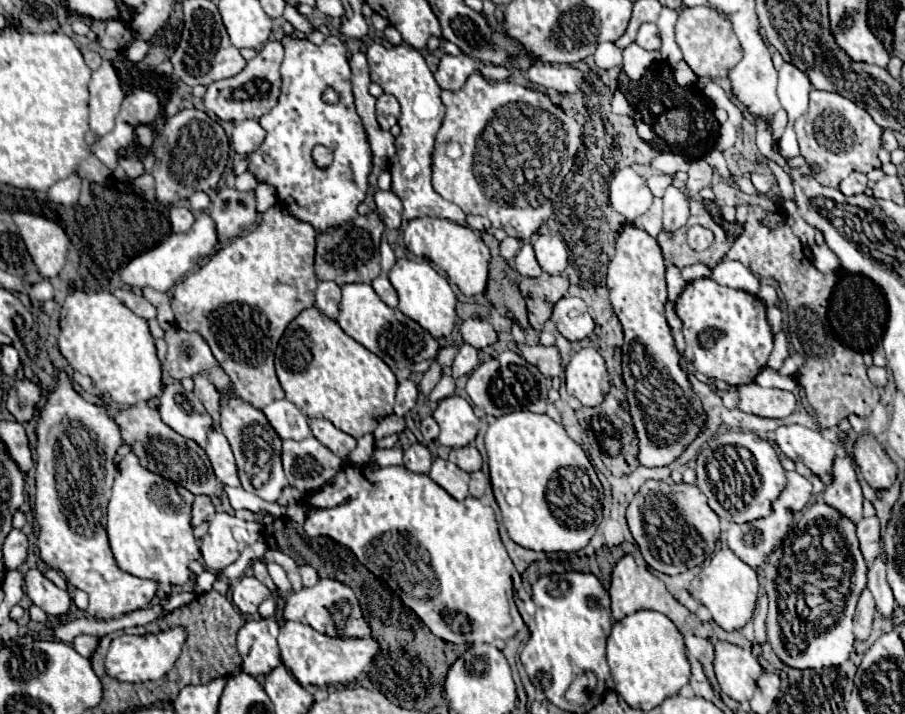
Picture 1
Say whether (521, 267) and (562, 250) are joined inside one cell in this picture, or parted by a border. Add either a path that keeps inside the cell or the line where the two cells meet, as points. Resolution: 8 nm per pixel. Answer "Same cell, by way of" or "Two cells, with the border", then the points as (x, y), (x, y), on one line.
Two cells, with the border (530, 241), (532, 247), (534, 248), (536, 259), (538, 260), (540, 267), (542, 267), (544, 273)

